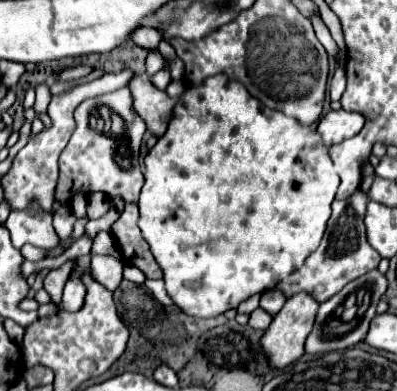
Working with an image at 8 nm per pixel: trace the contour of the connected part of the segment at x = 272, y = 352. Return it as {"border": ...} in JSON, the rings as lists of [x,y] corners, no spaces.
{"border":[[[307,293],[293,295],[291,299],[285,301],[283,309],[273,317],[273,323],[269,325],[269,329],[265,331],[265,335],[261,339],[261,347],[273,367],[283,369],[305,353],[305,339],[311,333],[317,309],[319,309],[319,303],[315,303],[315,299],[311,299],[311,295],[307,295]]]}

